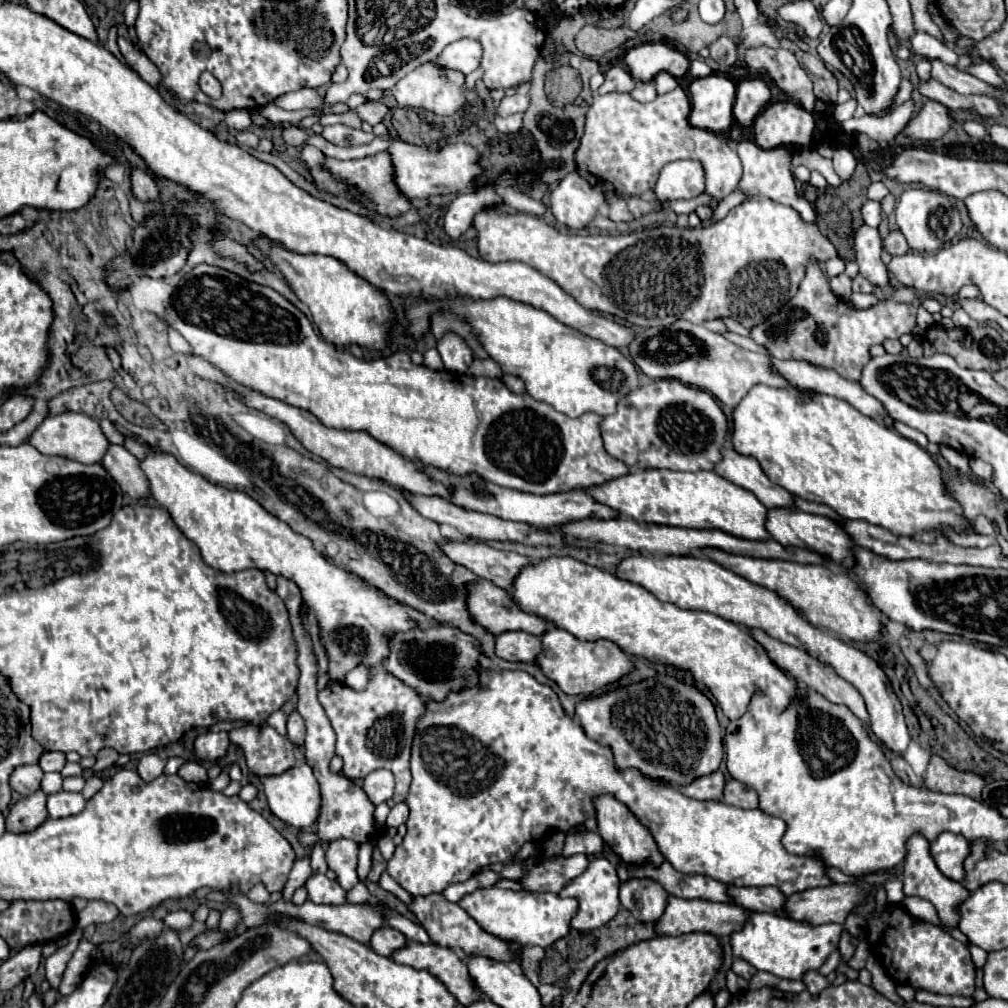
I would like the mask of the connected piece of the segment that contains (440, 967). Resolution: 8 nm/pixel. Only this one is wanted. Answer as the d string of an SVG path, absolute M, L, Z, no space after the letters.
M411 941L405 947L397 949L391 955L391 959L399 965L409 965L413 969L429 971L465 1007L485 997L473 987L473 983L469 983L469 975L465 971L463 959L447 947L441 947L435 943L423 945L423 943Z

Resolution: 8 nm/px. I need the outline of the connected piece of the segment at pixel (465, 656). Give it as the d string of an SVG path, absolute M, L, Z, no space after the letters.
M427 621L419 623L417 629L407 633L397 633L395 643L391 643L391 655L383 663L383 667L401 679L405 685L413 687L425 699L445 699L449 691L461 691L465 687L473 687L477 683L477 663L481 657L479 643L457 631L449 625L429 625Z

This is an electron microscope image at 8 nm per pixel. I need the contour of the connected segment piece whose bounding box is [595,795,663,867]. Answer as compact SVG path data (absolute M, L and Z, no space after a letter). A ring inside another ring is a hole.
M601 795L595 801L595 809L597 809L597 831L603 837L605 843L609 843L609 847L619 855L619 859L627 865L645 865L651 863L655 867L659 867L663 863L663 855L657 849L657 843L651 837L651 831L647 827L643 827L637 817L617 799L613 799L611 795ZM647 837L649 837L649 851L647 851Z

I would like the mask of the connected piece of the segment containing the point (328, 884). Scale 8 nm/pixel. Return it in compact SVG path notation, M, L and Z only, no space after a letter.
M313 873L305 881L305 889L307 889L309 901L313 903L329 903L329 905L347 903L347 891L337 881L327 879L327 875Z

